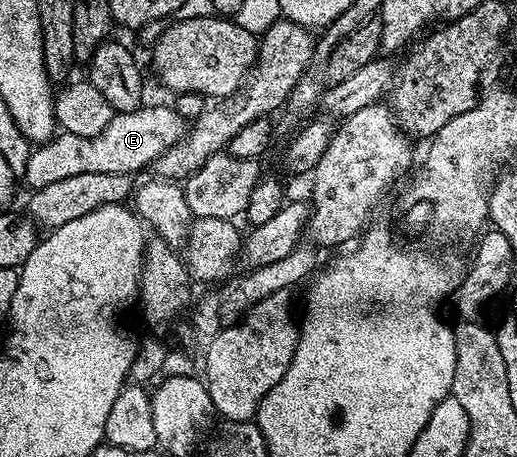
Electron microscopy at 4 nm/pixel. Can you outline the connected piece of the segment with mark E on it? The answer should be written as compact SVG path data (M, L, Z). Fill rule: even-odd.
M168 104L136 109L133 113L114 113L107 127L94 137L84 137L64 131L53 140L38 144L30 152L25 168L24 184L36 191L47 183L71 179L71 175L87 175L89 171L136 174L136 169L152 166L159 155L173 145L179 145L187 136L187 123Z

